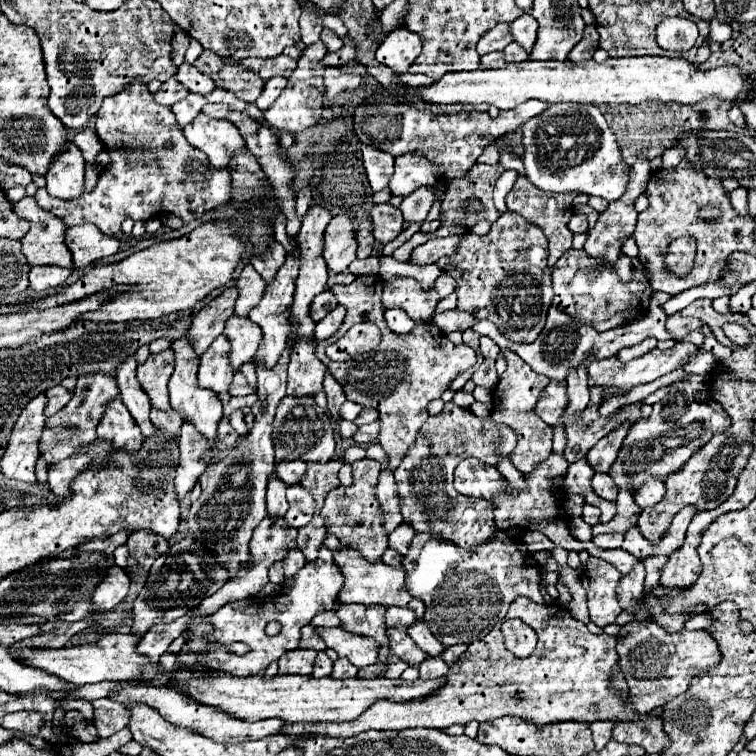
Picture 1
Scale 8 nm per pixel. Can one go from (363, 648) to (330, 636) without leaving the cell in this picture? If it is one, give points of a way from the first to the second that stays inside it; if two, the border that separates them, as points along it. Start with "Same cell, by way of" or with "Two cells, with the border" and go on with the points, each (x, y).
Same cell, by way of (347, 645)

